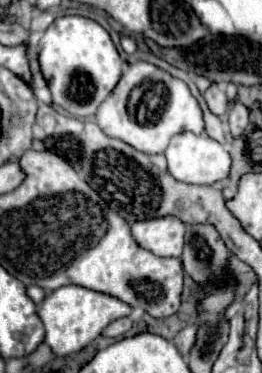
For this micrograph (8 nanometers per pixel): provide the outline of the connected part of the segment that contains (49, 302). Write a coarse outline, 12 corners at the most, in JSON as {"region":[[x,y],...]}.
{"region":[[80,285],[38,309],[46,345],[64,357],[128,317],[124,301]]}

